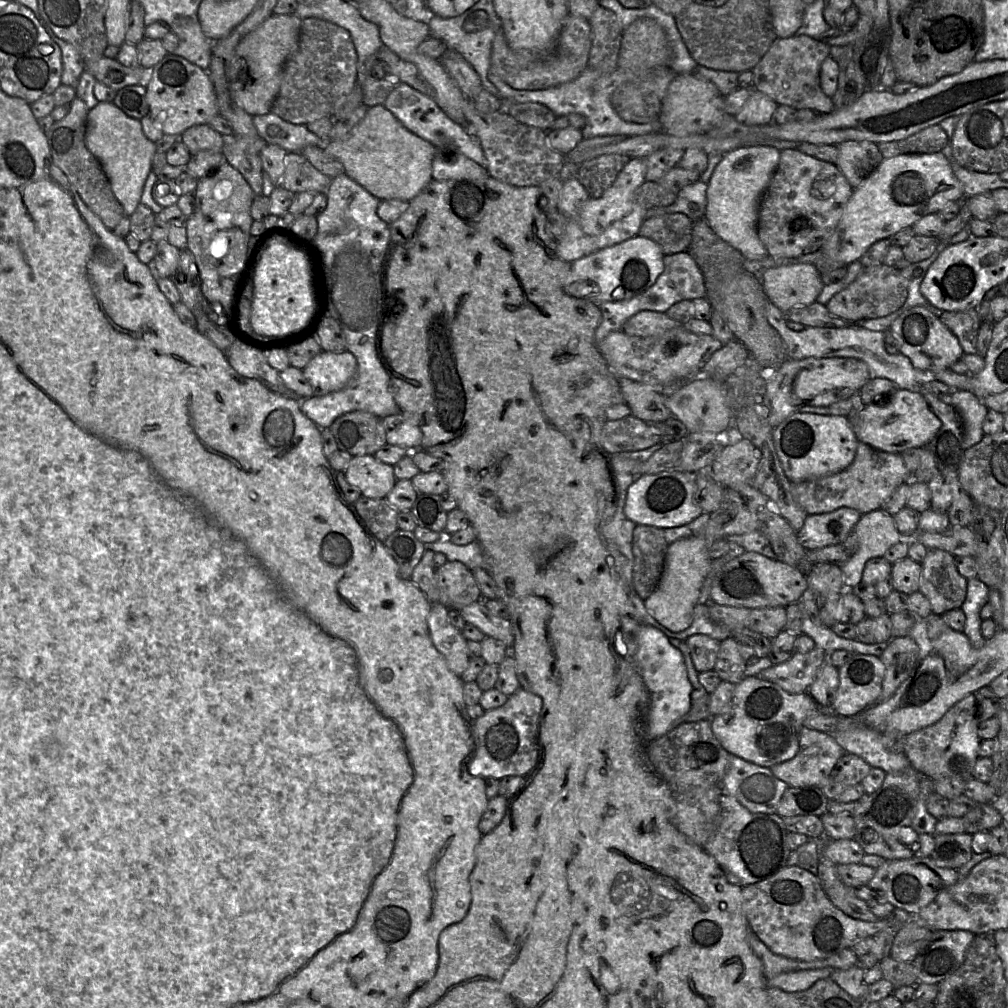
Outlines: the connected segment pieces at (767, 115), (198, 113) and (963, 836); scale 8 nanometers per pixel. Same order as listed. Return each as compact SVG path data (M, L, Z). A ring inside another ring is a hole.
M753 89L735 119L747 126L763 126L773 121L777 103L763 92Z
M167 54L149 72L142 85L146 88L149 114L164 134L179 136L195 125L207 124L219 114L217 98L208 71L187 59Z
M969 833L940 834L930 858L940 867L958 870L972 855L972 835Z

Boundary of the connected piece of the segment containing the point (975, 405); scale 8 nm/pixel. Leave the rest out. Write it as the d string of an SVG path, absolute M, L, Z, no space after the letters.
M951 389L951 405L957 410L963 427L965 450L981 441L982 429L988 408L969 390Z

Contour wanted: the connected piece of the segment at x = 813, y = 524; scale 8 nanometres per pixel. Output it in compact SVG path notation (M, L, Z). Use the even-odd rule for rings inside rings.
M841 507L827 513L809 514L805 519L803 527L797 532L798 542L807 550L841 544L847 535L855 528L861 515L857 510L848 507Z

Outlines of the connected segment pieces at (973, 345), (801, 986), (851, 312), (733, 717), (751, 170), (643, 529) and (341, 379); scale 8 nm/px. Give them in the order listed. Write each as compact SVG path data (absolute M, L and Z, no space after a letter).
M976 309L943 311L938 318L957 337L963 353L977 353L977 334L981 321Z
M827 967L815 970L800 970L781 973L767 979L768 988L778 988L785 992L800 992L810 988L816 981L828 978L836 969Z
M883 263L873 267L864 267L853 282L830 299L826 304L827 310L831 315L852 323L886 316L898 310L907 297L906 280L900 273L901 270Z
M758 675L746 676L736 684L726 711L712 717L710 724L714 735L730 754L771 768L796 755L803 723L808 715L816 710L817 703L808 692L788 693Z
M769 145L736 148L722 156L708 182L704 218L714 232L745 259L760 260L769 255L757 234L758 211L779 157L780 150Z
M637 524L633 531L633 586L644 601L658 587L664 570L669 545L664 529Z
M322 351L303 369L315 396L323 396L345 388L357 372L357 359L349 351Z

